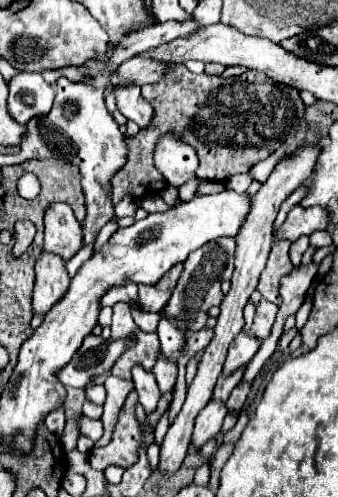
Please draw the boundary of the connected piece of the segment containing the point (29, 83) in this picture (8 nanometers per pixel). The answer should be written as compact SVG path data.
M22 72L12 78L10 96L8 96L8 110L10 116L26 126L30 118L48 114L54 100L54 88L44 82L40 74Z

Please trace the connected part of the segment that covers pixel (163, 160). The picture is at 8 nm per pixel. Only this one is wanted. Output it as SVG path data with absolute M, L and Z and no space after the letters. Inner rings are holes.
M164 134L154 150L154 166L166 178L170 186L180 186L186 180L196 178L198 158L196 150L186 142L178 140L178 134Z

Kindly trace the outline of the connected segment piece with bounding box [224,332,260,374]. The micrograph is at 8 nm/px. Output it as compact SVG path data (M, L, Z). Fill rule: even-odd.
M240 332L232 344L230 344L230 350L228 350L228 358L226 358L226 364L224 364L224 374L232 374L236 368L248 364L252 360L252 356L258 352L260 348L260 340L246 334L246 332Z

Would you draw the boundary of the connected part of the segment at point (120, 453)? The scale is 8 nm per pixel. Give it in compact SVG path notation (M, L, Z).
M130 392L120 408L110 444L88 454L88 462L94 470L106 470L106 466L130 468L138 462L138 450L154 442L154 436L150 436L136 418L136 404L136 394Z

